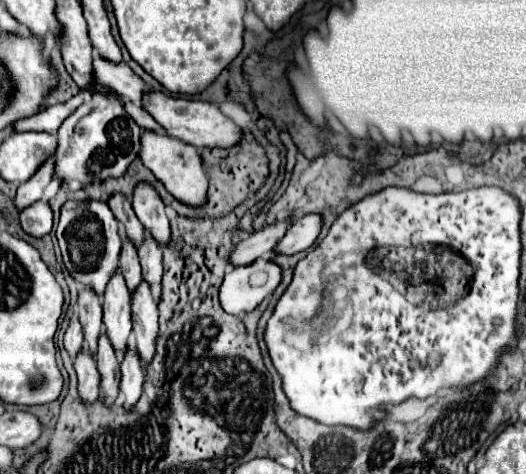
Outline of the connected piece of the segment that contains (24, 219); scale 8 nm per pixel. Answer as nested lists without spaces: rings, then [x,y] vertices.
[[[34,202],[28,208],[20,210],[22,230],[32,236],[44,236],[52,230],[52,208],[46,202]]]

